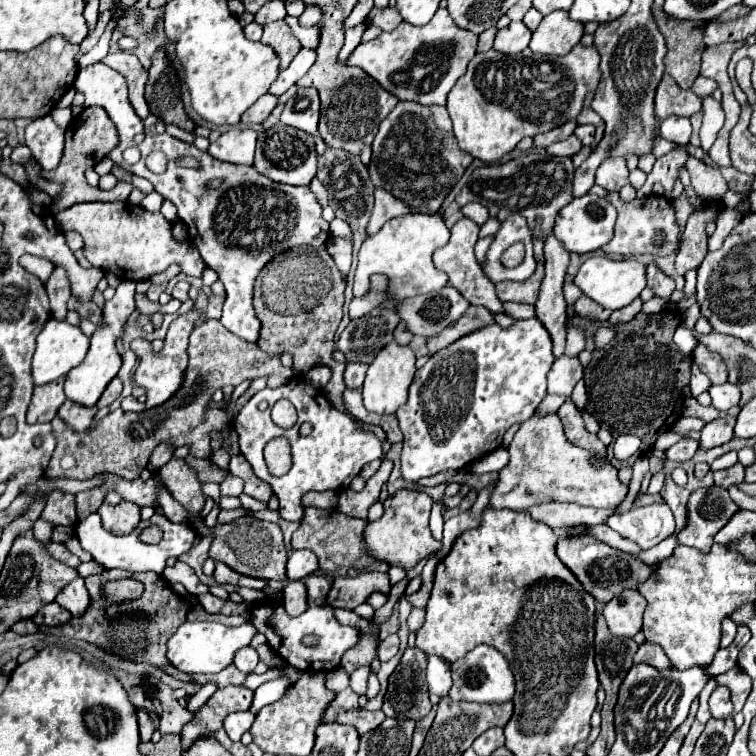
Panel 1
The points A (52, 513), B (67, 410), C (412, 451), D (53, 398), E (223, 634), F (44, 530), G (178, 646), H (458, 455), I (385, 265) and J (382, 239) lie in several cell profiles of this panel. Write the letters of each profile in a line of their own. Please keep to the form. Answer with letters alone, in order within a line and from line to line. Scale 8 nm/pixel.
A
B
C H
D
E G
F
I J

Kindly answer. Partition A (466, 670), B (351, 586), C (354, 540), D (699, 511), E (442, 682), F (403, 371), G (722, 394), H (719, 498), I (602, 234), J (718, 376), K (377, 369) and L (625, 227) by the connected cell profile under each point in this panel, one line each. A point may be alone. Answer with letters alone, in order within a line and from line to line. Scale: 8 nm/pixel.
A
B
C
D H
E
F K
G
I
J
L

